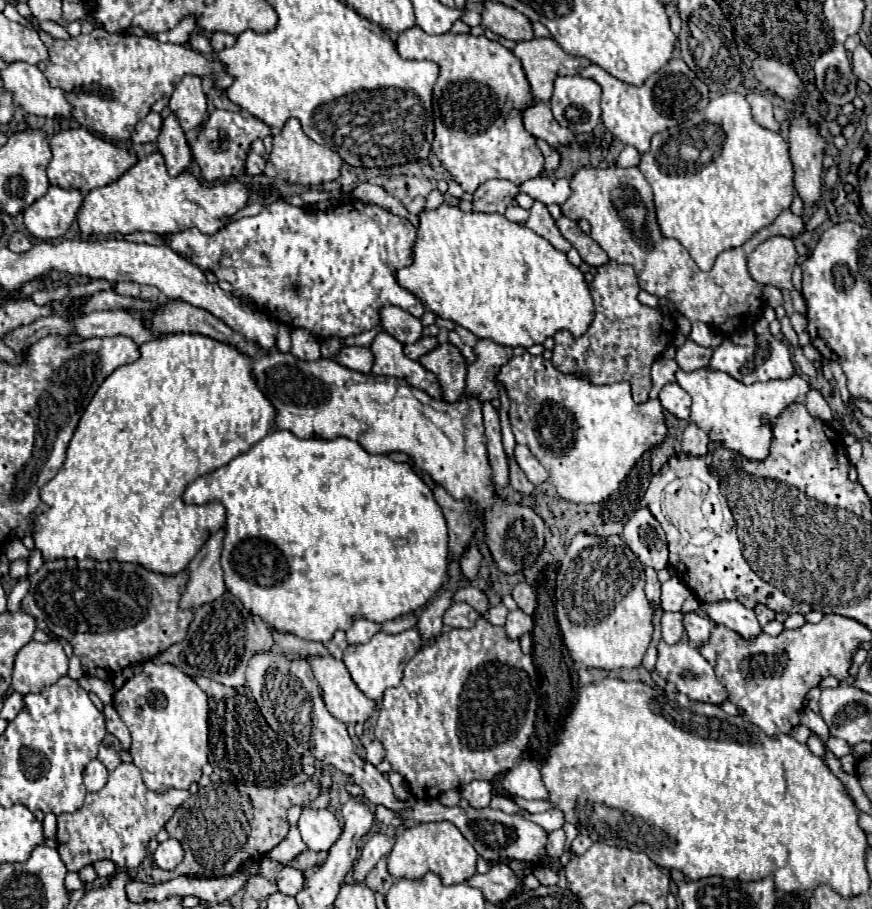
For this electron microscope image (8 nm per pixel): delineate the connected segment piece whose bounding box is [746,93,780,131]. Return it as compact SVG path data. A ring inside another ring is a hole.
M748 93L746 99L748 99L750 107L752 107L752 115L754 115L756 123L760 123L762 127L772 129L772 131L780 129L778 123L776 123L776 119L774 119L774 115L772 115L772 103L770 103L770 99L766 95Z

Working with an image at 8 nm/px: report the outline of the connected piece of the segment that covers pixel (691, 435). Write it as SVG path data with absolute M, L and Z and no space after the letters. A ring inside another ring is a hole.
M688 425L682 435L682 451L690 457L702 457L708 453L708 435L696 425Z

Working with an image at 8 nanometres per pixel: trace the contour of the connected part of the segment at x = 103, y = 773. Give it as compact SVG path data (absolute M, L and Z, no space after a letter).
M92 759L88 765L86 765L86 771L84 771L84 785L88 792L100 791L104 785L106 785L106 779L108 779L108 771L106 767L98 761L98 759Z

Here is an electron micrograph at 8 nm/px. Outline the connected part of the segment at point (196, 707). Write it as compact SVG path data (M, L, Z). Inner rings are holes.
M146 661L142 665L142 673L128 679L122 689L114 695L114 709L118 711L120 719L128 725L132 733L130 755L134 765L142 771L142 779L148 789L152 791L166 791L170 787L188 789L192 783L200 781L202 767L208 761L208 697L206 693L176 665L164 663L156 665Z

